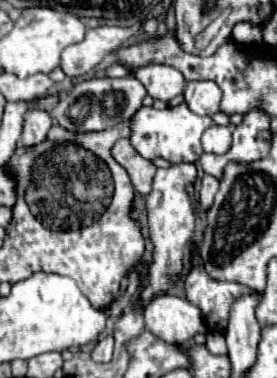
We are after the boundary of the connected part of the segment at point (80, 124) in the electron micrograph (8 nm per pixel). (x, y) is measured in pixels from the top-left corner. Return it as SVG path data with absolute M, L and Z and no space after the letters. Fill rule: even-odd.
M135 76L125 78L91 78L81 84L75 84L73 90L59 100L59 104L51 110L51 118L55 124L65 128L73 134L85 134L85 132L101 132L107 128L113 128L119 122L129 120L139 108L141 100L145 98L145 88L135 80Z

